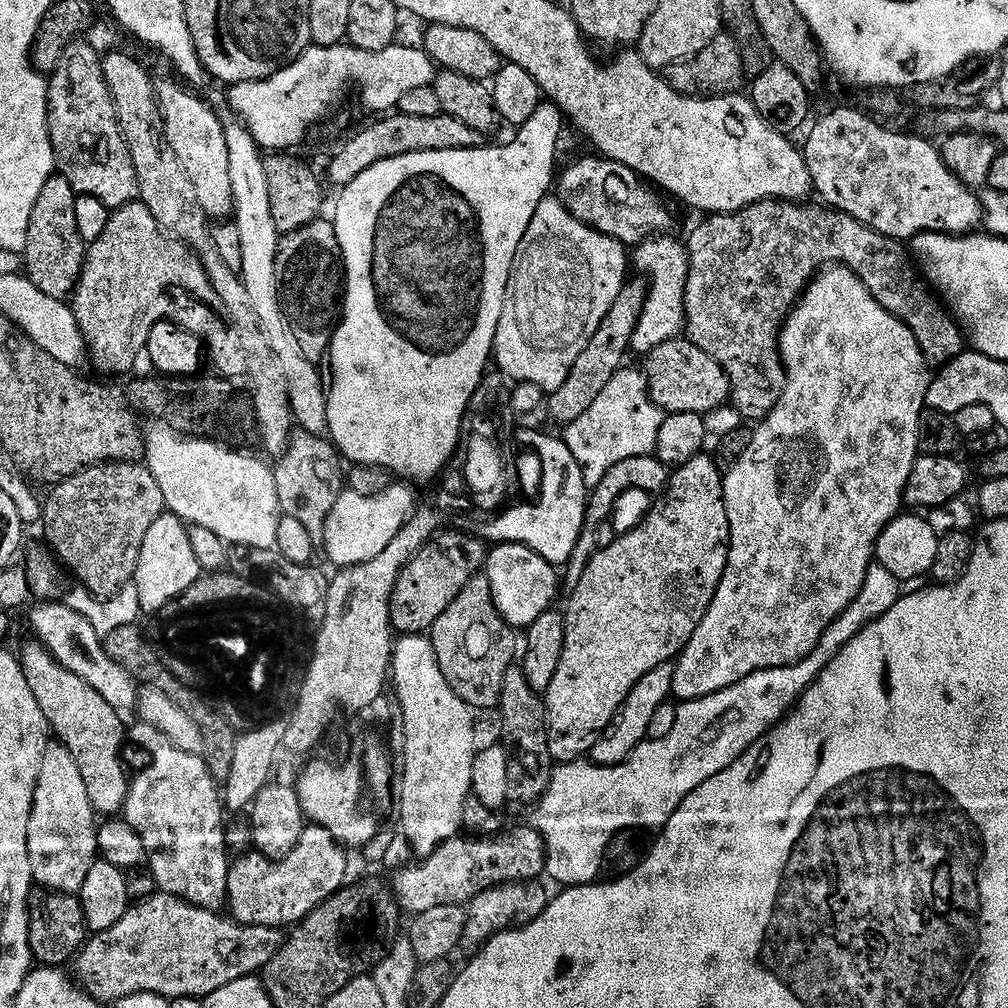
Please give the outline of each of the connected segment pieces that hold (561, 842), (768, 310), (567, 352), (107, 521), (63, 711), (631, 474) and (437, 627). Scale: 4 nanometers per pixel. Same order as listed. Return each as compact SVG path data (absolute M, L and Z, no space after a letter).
M873 563L866 574L866 582L862 582L858 598L854 598L848 609L822 634L817 648L796 665L762 669L721 692L697 700L683 701L676 709L677 718L670 734L667 734L666 738L645 740L634 749L626 762L618 766L593 764L584 758L561 763L553 771L546 794L534 808L534 827L542 834L546 846L544 871L547 879L552 879L564 888L578 888L581 884L597 883L601 875L604 851L612 839L629 830L659 830L666 822L670 822L674 810L678 810L678 806L682 806L682 802L686 802L686 798L694 794L694 790L698 790L702 782L714 778L714 774L722 774L722 770L731 766L759 736L765 736L795 708L803 692L819 678L822 670L826 670L828 663L844 649L845 644L849 644L870 622L882 618L882 614L886 614L890 606L900 601L899 586L900 581L894 578L894 574L890 574L890 570Z
M759 200L757 204L737 212L721 212L701 219L704 221L686 239L688 277L684 318L687 339L698 346L698 350L706 350L706 354L710 354L710 358L722 366L732 387L731 407L737 408L748 422L766 420L774 406L778 406L784 393L780 329L784 327L793 308L800 303L813 277L829 266L851 268L852 273L864 281L873 298L883 308L890 310L890 314L903 320L914 334L930 366L948 364L966 351L966 336L956 316L930 291L909 249L901 241L878 234L844 212L827 206L808 206L807 203L791 200Z
M546 198L542 201L538 210L534 210L534 218L518 246L518 254L514 254L514 266L510 270L510 282L506 286L502 318L498 322L498 334L496 335L496 347L494 349L495 367L509 381L512 379L512 382L533 383L548 394L557 392L562 386L562 382L566 382L566 374L570 374L570 366L574 366L574 362L578 362L578 354L582 354L582 350L586 350L590 338L594 338L598 326L602 326L602 318L606 318L606 314L610 314L610 306L614 306L614 298L618 298L618 294L624 289L625 283L629 279L630 256L629 253L627 256L624 252L627 252L625 245L606 234L602 234L597 228L586 226L581 220L574 218L574 214L570 214L570 210L566 210L566 206L558 198Z
M109 462L95 464L70 478L61 480L51 489L52 492L42 504L42 529L47 547L69 573L77 576L79 583L94 596L107 598L116 595L120 589L133 583L138 554L142 554L142 541L150 526L165 515L162 490L150 474L150 470L140 462Z
M31 642L18 652L18 659L22 670L26 674L26 682L30 690L34 690L34 698L38 698L38 706L46 718L51 735L78 762L78 770L82 774L82 782L86 782L86 794L90 794L90 806L93 812L104 818L112 818L123 809L128 797L128 786L130 783L129 773L124 773L124 764L120 761L120 747L126 744L126 724L119 720L117 709L110 706L108 702L92 686L82 682L76 674L70 674L56 659L38 642Z
M655 455L628 458L618 462L614 468L607 471L602 482L598 484L589 495L587 514L584 516L583 532L579 536L578 544L574 548L571 558L568 559L562 576L569 580L569 585L574 586L582 578L586 566L591 562L594 554L610 546L616 537L616 530L613 530L609 521L616 501L628 490L644 490L646 492L659 493L667 487L670 470L661 463Z
M484 574L470 578L470 582L462 586L462 594L446 606L438 622L434 622L430 629L434 654L446 682L450 682L450 690L454 690L454 694L458 694L458 698L473 710L495 709L499 705L502 678L506 678L506 670L513 667L515 660L512 659L518 656L516 636L502 614L498 614L494 594L490 594L490 582Z

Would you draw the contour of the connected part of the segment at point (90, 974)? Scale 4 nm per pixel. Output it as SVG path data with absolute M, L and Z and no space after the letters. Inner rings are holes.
M157 891L156 896L152 896L149 900L144 900L141 904L133 903L126 914L122 914L122 918L118 918L118 922L114 922L114 926L110 926L110 930L95 933L81 947L80 951L74 957L74 965L76 964L76 972L74 971L74 980L83 991L87 992L94 1000L101 1002L115 1002L126 998L130 994L158 994L175 998L178 996L199 996L201 998L214 994L214 990L222 990L222 986L230 986L230 982L238 982L238 978L246 978L247 976L256 976L263 973L264 967L274 958L274 954L278 954L278 950L285 942L286 936L281 929L267 928L266 926L254 926L253 924L238 924L231 918L223 920L219 911L211 908L199 908L194 906L188 900L183 900L177 896L171 896L169 892Z

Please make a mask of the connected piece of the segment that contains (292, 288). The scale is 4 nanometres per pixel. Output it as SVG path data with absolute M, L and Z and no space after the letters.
M331 219L315 220L310 222L310 226L302 226L302 230L281 236L280 245L276 248L276 289L280 295L280 308L294 330L294 338L298 338L298 346L302 346L302 354L306 354L311 364L323 365L332 346L332 336L342 319L346 295L344 255L338 242L336 225Z

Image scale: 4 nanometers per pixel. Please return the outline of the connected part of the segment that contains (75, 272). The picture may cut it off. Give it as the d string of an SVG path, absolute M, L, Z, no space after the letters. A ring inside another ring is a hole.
M54 174L42 186L42 194L38 194L38 203L34 206L34 214L30 214L30 234L28 245L22 254L22 260L28 269L28 279L42 290L42 294L50 294L50 298L67 301L76 291L76 283L80 280L80 271L84 268L86 245L78 234L78 225L74 215L76 191L66 182L66 178Z

